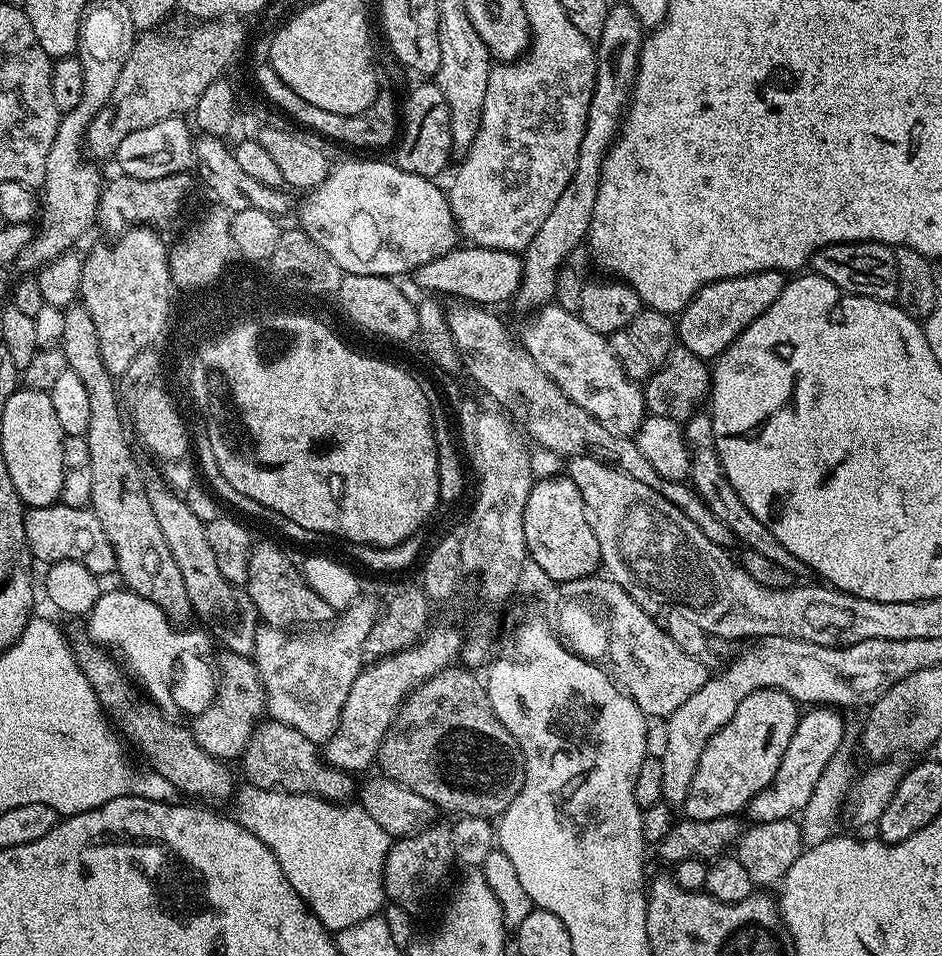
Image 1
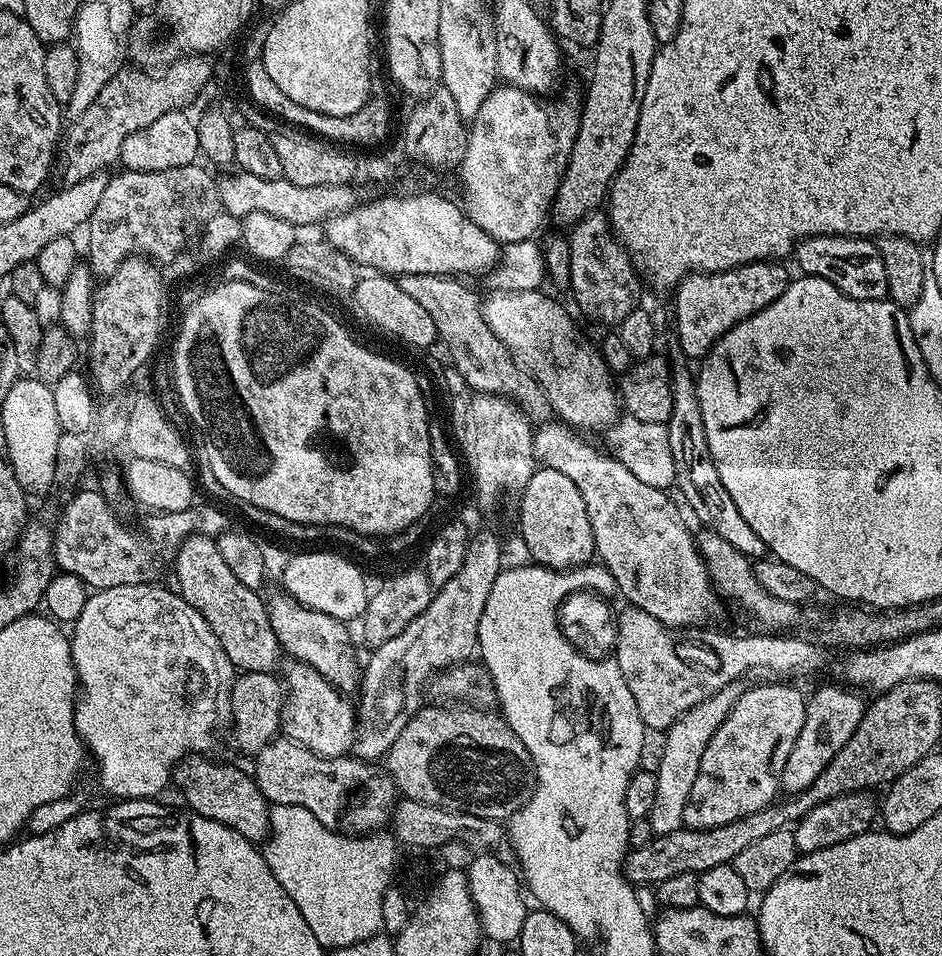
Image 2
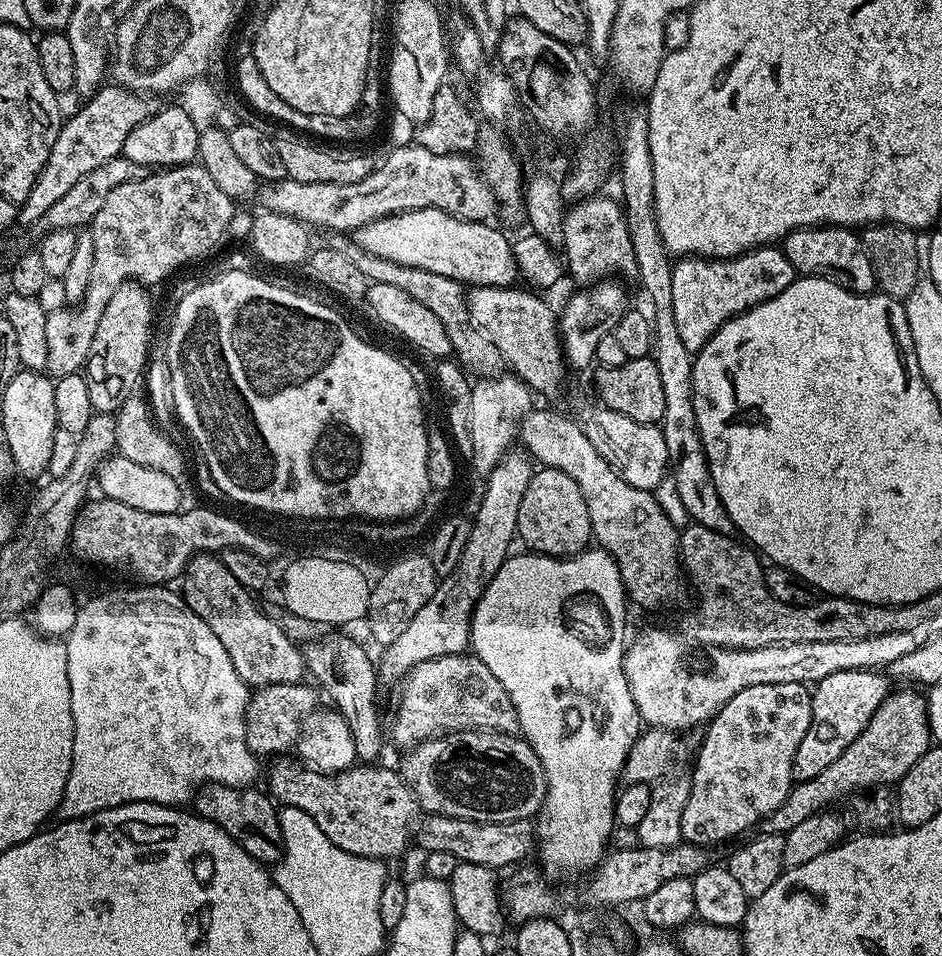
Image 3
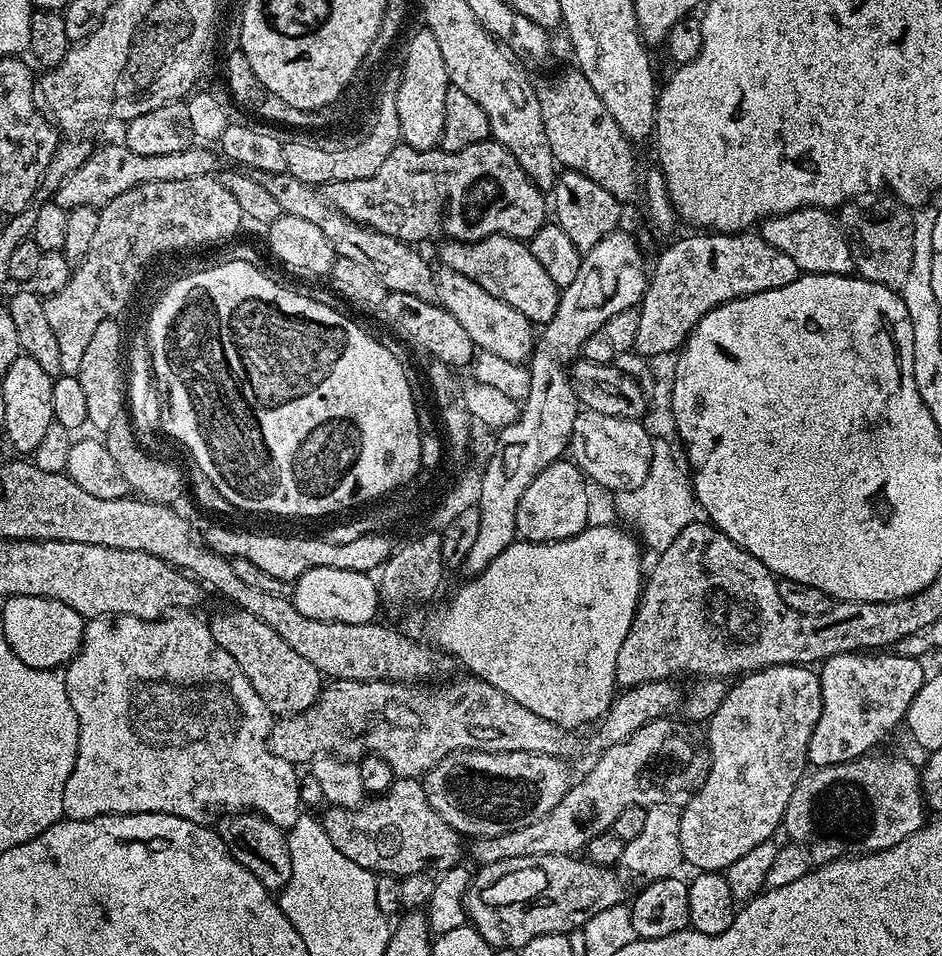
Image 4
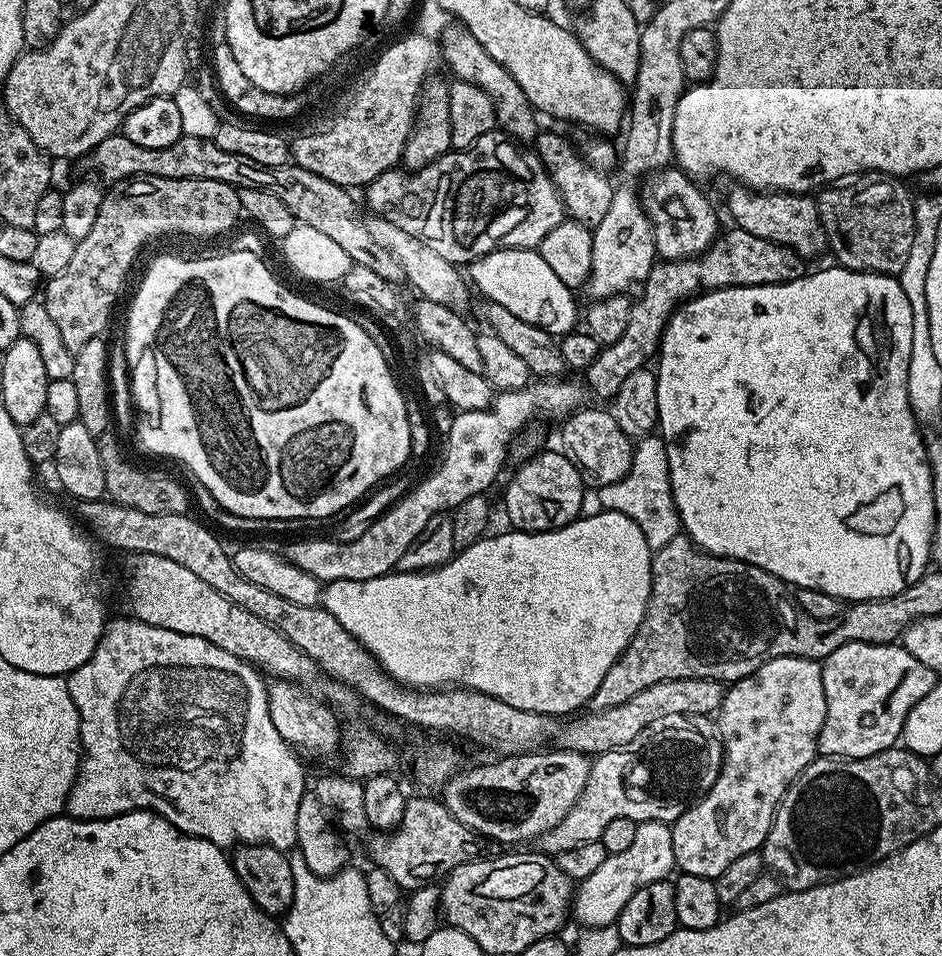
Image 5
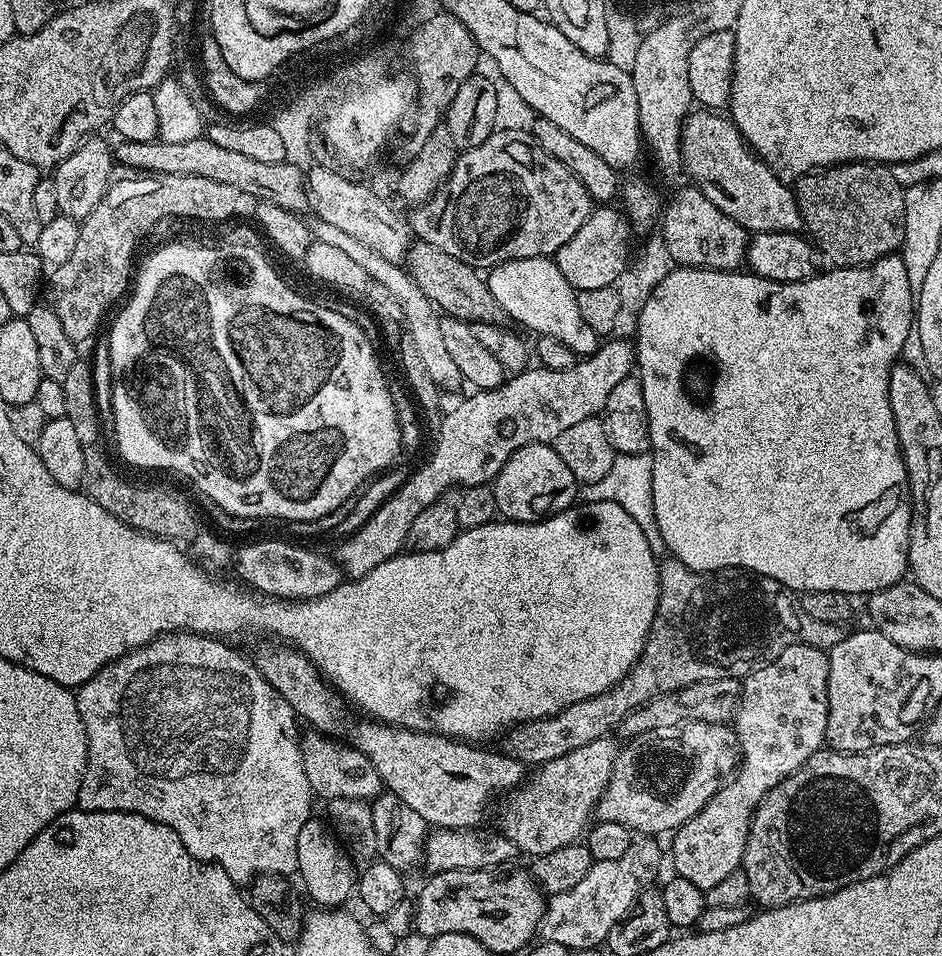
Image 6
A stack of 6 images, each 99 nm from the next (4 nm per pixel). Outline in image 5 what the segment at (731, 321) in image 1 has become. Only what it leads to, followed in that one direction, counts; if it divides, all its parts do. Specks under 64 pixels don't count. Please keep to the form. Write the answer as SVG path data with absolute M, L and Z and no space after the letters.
M729 228L728 233L725 231L719 235L715 243L700 256L692 256L689 260L653 263L650 274L639 289L640 297L635 297L630 310L630 322L626 322L622 338L613 344L603 345L598 358L594 358L592 365L586 369L588 384L598 399L611 401L618 394L622 382L634 370L645 367L657 355L664 327L668 325L672 313L684 301L699 296L701 292L712 292L715 288L785 284L806 275L805 257L799 256L794 250L781 244L766 242L766 238L754 238L754 234L741 228Z

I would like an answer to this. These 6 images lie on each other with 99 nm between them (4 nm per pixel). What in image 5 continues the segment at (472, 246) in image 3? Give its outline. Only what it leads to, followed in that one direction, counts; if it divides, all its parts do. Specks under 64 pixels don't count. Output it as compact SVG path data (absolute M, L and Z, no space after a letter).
M499 248L467 265L466 276L471 287L475 291L477 288L487 303L506 306L506 310L522 318L522 322L547 328L553 337L565 336L577 327L578 312L576 316L573 289L568 288L566 282L554 274L554 270L550 270L539 251L530 248Z

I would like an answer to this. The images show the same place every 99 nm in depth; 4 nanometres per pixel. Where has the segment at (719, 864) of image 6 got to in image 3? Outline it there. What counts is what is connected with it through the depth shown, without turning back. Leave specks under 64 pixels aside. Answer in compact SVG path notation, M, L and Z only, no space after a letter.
M782 682L774 686L750 686L734 694L703 729L704 741L696 756L696 769L690 775L690 798L686 810L682 810L681 837L689 844L713 846L735 836L743 837L747 828L755 829L764 817L778 810L794 787L794 754L806 730L810 730L811 717L812 694L803 684Z

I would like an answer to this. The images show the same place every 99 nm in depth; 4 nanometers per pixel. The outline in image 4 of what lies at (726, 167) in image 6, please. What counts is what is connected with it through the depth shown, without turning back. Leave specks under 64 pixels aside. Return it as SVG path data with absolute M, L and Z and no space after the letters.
M799 208L781 216L772 216L759 225L758 235L770 246L778 246L798 266L801 273L810 276L847 276L856 263L848 245L848 238L835 215L827 208Z

